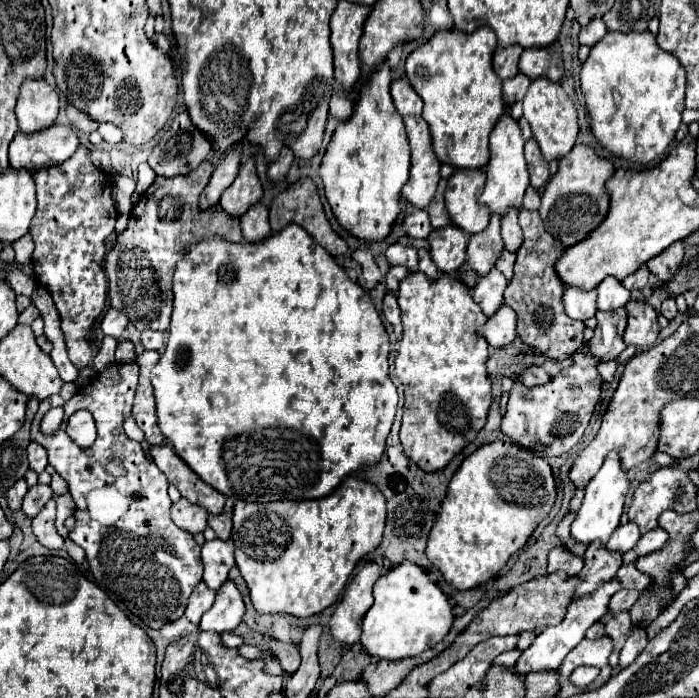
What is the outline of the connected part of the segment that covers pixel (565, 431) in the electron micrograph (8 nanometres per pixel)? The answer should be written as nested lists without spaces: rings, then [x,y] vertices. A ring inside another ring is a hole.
[[[580,347],[574,355],[574,365],[562,369],[550,383],[530,389],[516,381],[510,389],[510,401],[502,417],[502,433],[516,445],[534,451],[540,457],[556,457],[570,451],[584,435],[594,405],[600,399],[602,379],[596,373],[596,365],[598,359],[586,355]]]

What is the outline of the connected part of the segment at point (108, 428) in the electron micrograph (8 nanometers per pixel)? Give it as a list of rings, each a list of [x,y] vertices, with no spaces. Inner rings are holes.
[[[112,363],[106,371],[78,391],[70,401],[62,401],[60,395],[50,395],[40,403],[40,409],[32,421],[32,441],[38,441],[48,449],[48,461],[56,473],[68,483],[68,489],[76,501],[76,525],[70,531],[70,539],[86,551],[90,571],[96,581],[112,591],[126,609],[144,619],[150,627],[162,627],[174,619],[180,619],[186,609],[190,591],[198,581],[202,581],[202,559],[200,545],[192,539],[192,533],[180,529],[172,517],[172,501],[168,497],[168,481],[158,467],[148,461],[138,441],[126,437],[122,423],[132,415],[132,399],[138,385],[138,365],[136,363]],[[52,407],[64,407],[64,419],[56,433],[44,435],[40,431],[40,421],[44,413]],[[78,409],[92,413],[98,429],[96,443],[88,449],[80,449],[68,439],[64,427],[71,414]],[[116,461],[124,467],[126,475],[112,477],[106,471],[106,463]],[[112,485],[120,501],[124,497],[124,509],[120,505],[120,515],[106,527],[100,519],[92,519],[88,513],[88,493],[92,489],[102,489]]]

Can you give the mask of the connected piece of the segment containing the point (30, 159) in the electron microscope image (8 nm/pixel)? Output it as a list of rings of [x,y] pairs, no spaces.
[[[54,123],[38,133],[16,133],[10,143],[10,165],[36,171],[38,167],[58,165],[74,155],[78,149],[78,135],[72,127]]]

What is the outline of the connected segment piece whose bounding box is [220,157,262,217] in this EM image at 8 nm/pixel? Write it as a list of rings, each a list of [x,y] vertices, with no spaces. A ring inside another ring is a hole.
[[[250,157],[246,163],[240,165],[240,173],[236,181],[222,193],[220,205],[230,215],[240,217],[246,213],[246,207],[258,203],[260,199],[262,199],[262,183],[256,175],[254,159]]]

